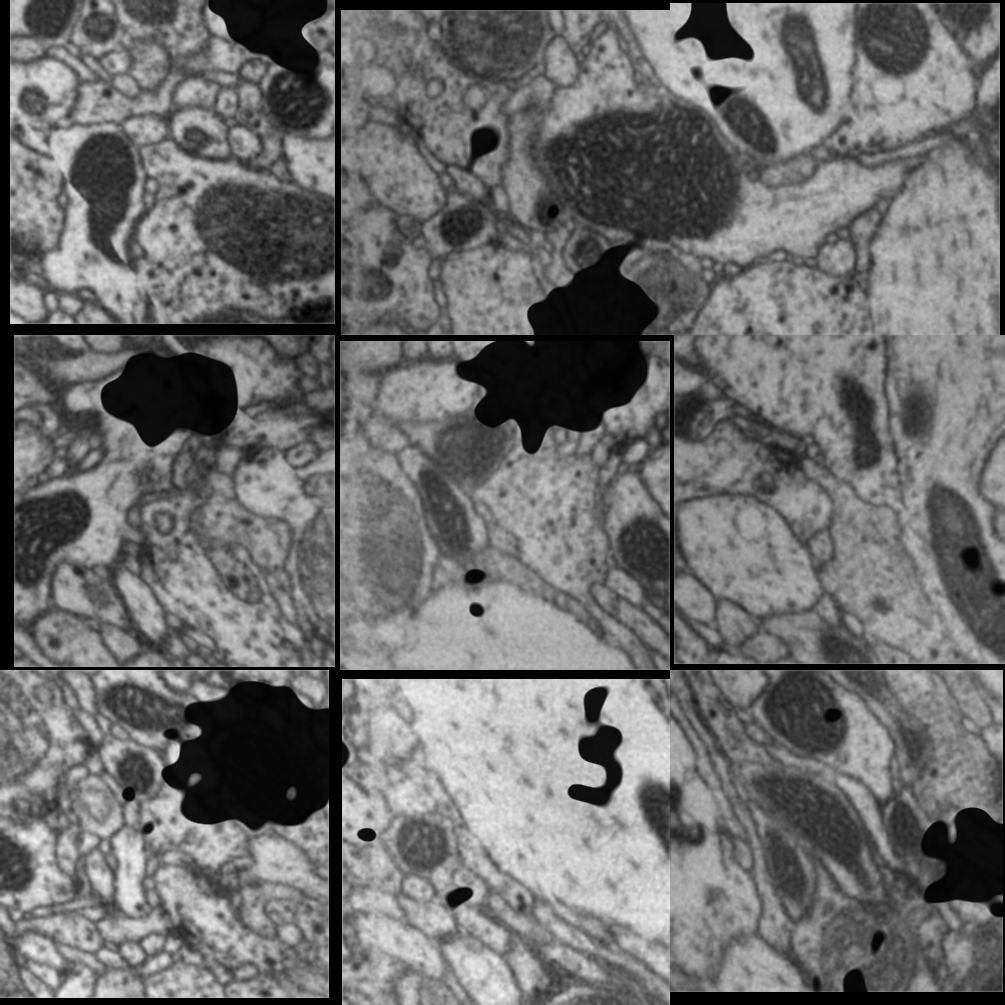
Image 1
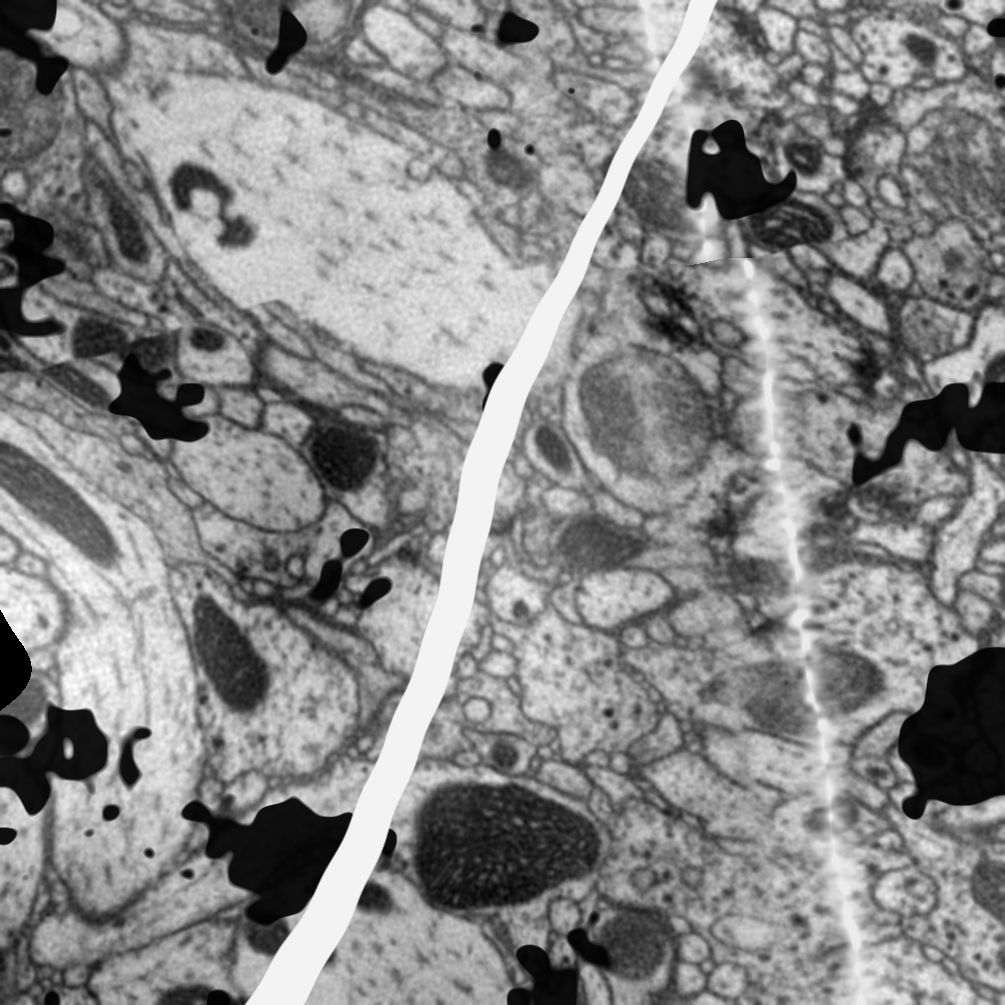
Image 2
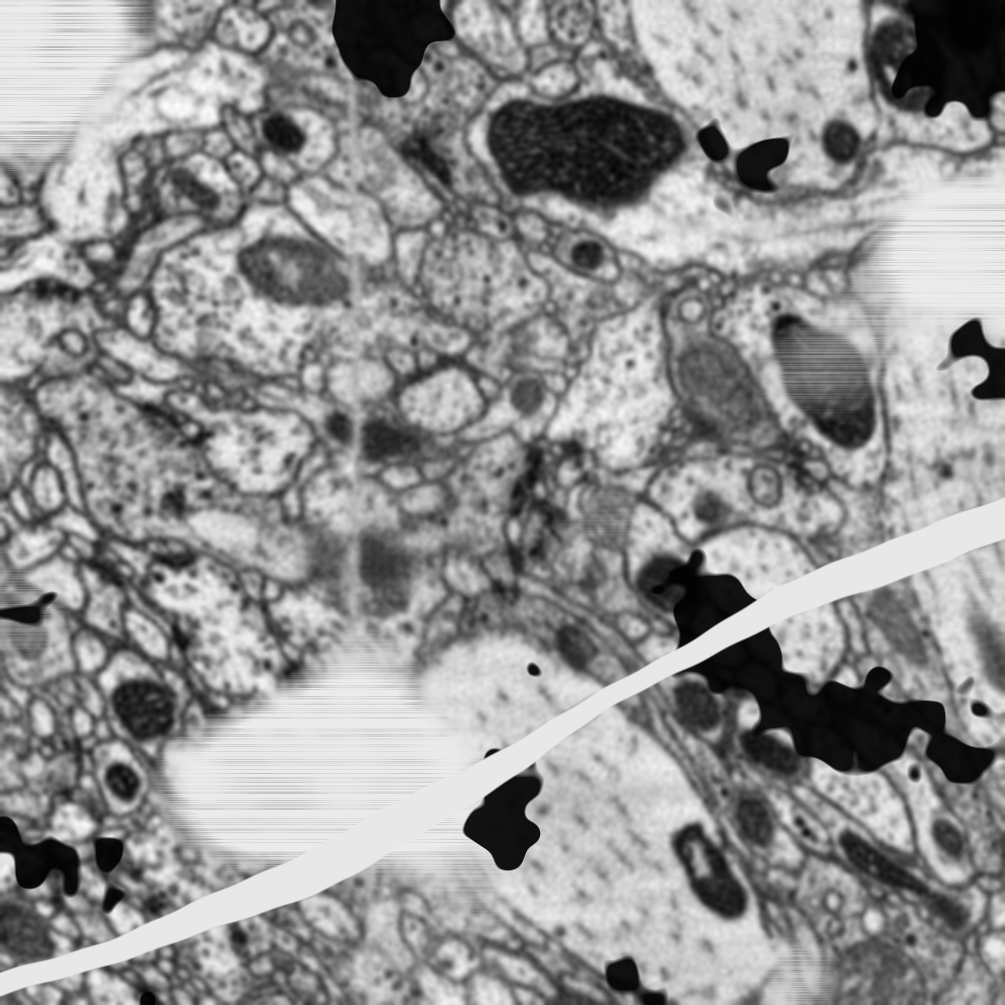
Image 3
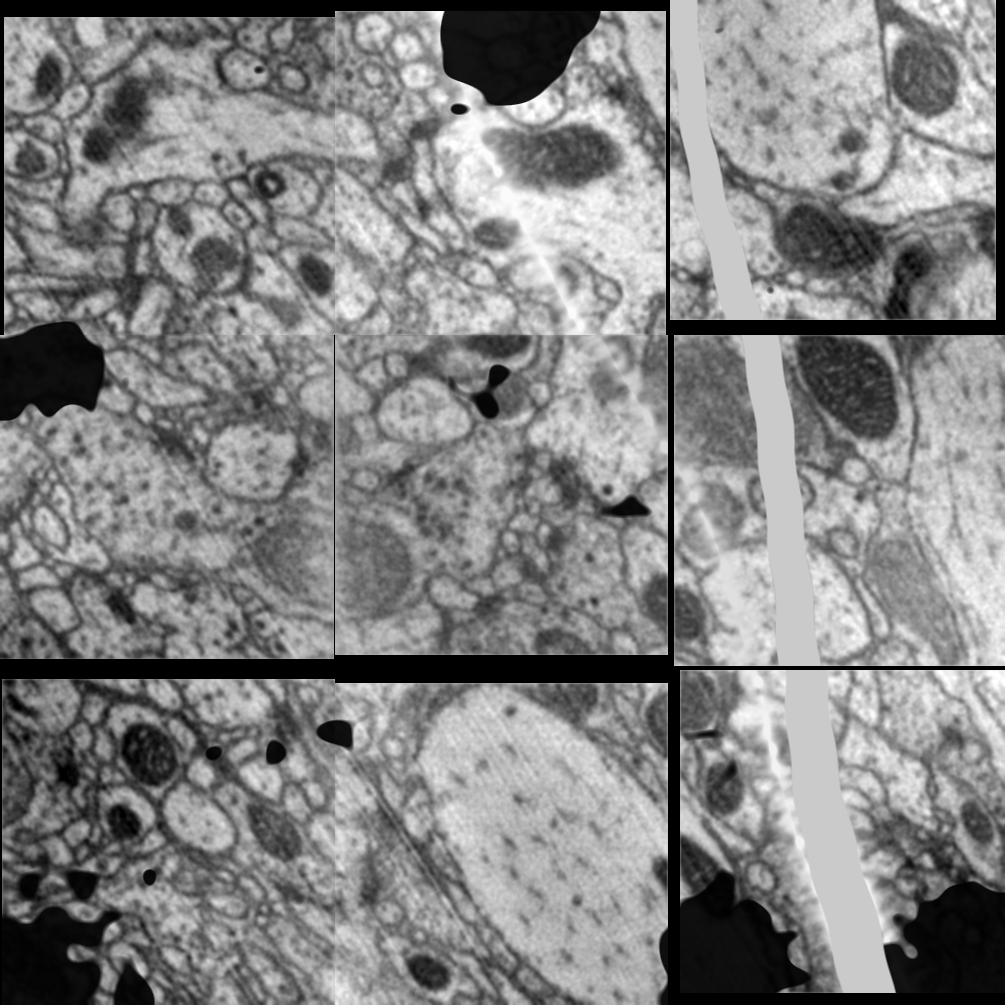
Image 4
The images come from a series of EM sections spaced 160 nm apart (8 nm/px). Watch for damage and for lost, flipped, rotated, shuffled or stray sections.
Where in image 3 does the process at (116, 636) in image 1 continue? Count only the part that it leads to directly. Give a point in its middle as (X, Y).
(91, 654)

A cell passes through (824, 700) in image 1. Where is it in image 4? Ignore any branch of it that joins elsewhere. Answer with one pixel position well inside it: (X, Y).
(909, 780)

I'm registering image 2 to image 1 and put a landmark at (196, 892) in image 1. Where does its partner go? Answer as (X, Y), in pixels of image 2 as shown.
(721, 60)

